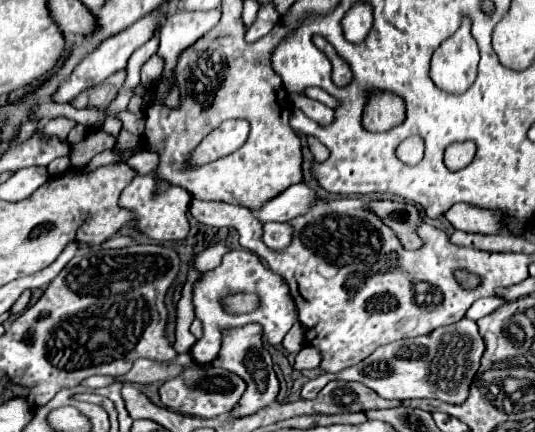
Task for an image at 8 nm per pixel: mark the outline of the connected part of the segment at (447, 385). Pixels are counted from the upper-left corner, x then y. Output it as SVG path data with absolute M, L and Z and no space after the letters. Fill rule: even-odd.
M463 318L455 324L441 326L425 336L385 344L359 364L349 366L339 374L319 374L303 386L303 398L315 398L331 380L355 380L375 390L381 398L437 398L449 404L457 404L463 402L469 394L469 386L479 368L483 350L485 344L477 332L477 324L469 318Z

